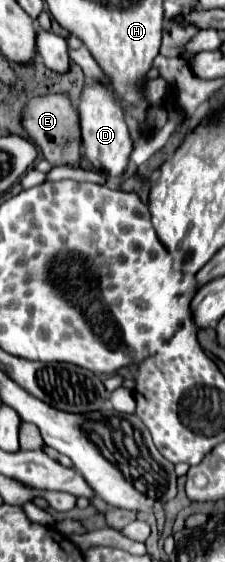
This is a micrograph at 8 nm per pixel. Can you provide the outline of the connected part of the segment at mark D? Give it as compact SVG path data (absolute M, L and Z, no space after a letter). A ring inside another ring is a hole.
M101 84L85 86L81 94L79 112L81 112L81 136L85 140L85 158L93 164L97 172L103 170L113 178L121 176L127 170L127 160L133 150L133 140L129 126L125 122L123 108L113 100L113 90Z

